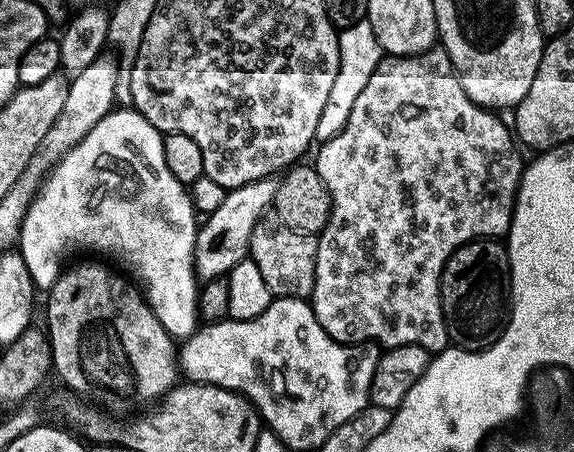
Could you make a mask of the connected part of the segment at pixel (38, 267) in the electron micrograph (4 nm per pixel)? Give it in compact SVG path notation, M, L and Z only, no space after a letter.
M114 110L98 120L91 133L92 139L97 139L97 144L77 142L81 144L75 145L58 162L57 169L46 178L45 185L36 189L29 201L29 209L25 211L25 218L21 221L19 255L23 258L34 285L42 290L52 288L63 271L66 263L64 260L80 248L94 248L105 256L114 256L134 272L132 275L139 281L155 318L159 318L169 335L188 338L199 327L198 289L196 283L193 284L193 247L197 241L199 220L196 220L198 217L186 185L178 182L175 174L167 170L162 133L151 126L151 122L147 122L147 118L143 118L140 112L128 111Z

